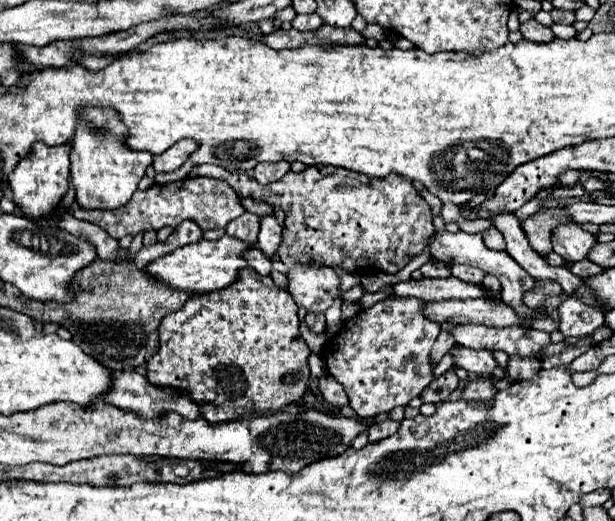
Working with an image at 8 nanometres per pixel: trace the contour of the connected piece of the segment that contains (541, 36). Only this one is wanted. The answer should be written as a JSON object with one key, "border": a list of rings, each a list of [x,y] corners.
{"border":[[[529,19],[529,21],[521,23],[519,31],[523,33],[523,37],[527,41],[535,41],[535,43],[549,43],[549,41],[555,39],[555,33],[551,31],[551,27],[545,27],[545,25],[537,23],[535,19]]]}

